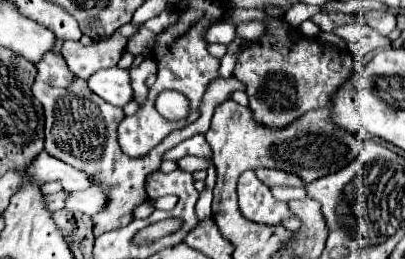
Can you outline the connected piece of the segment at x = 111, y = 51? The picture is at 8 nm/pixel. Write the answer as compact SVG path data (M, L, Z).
M127 23L121 26L107 41L93 41L91 45L81 45L79 41L65 41L61 53L67 61L69 71L79 79L89 79L95 71L115 67L127 49L127 40L140 26Z

